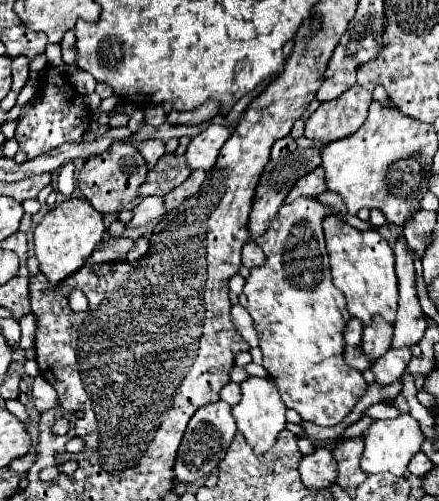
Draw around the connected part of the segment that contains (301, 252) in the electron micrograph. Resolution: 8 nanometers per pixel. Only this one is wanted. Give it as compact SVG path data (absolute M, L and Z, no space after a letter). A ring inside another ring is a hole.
M296 198L292 204L282 204L276 218L270 222L268 230L256 238L256 244L264 250L264 264L250 270L244 284L244 294L248 298L246 310L250 312L254 326L260 336L260 348L264 356L264 368L276 382L280 396L288 408L294 408L302 420L314 422L318 426L334 426L352 410L358 398L366 392L366 382L362 374L350 368L342 360L342 328L350 320L346 312L344 294L332 284L328 254L324 246L322 222L328 214L342 218L340 210L318 198Z

